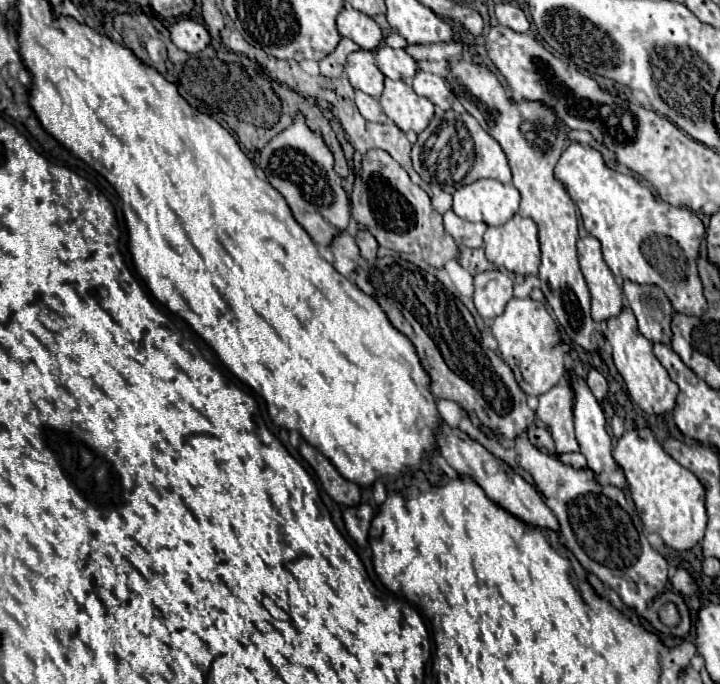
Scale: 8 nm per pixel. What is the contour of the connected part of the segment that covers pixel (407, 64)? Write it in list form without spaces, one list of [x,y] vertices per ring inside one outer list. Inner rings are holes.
[[[382,44],[376,50],[376,64],[380,68],[380,72],[392,80],[404,80],[404,82],[412,82],[412,76],[416,76],[416,72],[420,70],[418,60],[414,60],[404,48],[390,48],[386,44]]]

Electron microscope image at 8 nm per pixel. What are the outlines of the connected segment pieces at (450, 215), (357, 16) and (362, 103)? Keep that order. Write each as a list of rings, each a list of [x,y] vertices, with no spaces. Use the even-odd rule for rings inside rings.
[[[448,210],[444,214],[444,228],[456,240],[456,244],[462,244],[466,248],[484,248],[484,240],[482,240],[482,234],[486,230],[484,222],[474,224]]]
[[[346,6],[338,16],[338,32],[350,40],[356,40],[356,44],[362,50],[376,50],[384,42],[384,34],[380,26],[366,14]]]
[[[356,90],[356,106],[358,106],[360,114],[370,122],[386,122],[388,120],[388,116],[380,108],[380,102],[360,90]]]

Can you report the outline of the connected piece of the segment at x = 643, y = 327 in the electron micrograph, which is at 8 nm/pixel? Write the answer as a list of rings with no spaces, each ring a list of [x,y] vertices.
[[[630,280],[622,284],[622,290],[638,320],[640,332],[650,342],[670,344],[672,306],[670,306],[670,300],[664,296],[664,292],[654,284],[632,284]]]

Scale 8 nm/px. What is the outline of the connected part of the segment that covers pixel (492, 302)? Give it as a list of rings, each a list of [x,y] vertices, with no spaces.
[[[500,270],[480,272],[474,276],[474,304],[482,318],[496,318],[504,312],[508,300],[512,298],[514,282]]]

